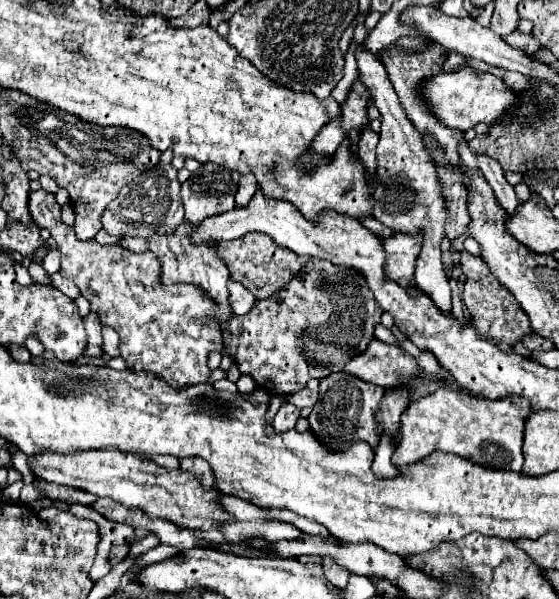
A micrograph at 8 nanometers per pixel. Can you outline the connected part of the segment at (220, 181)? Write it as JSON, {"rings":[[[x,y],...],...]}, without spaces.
{"rings":[[[202,164],[182,184],[180,196],[186,208],[186,220],[196,226],[208,216],[232,210],[238,180],[240,174],[214,164]]]}

